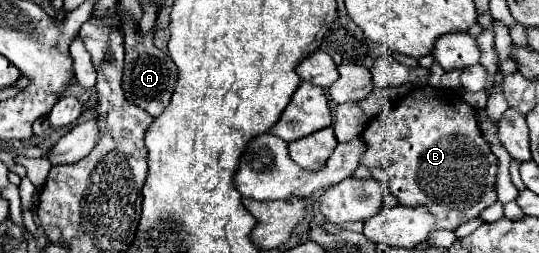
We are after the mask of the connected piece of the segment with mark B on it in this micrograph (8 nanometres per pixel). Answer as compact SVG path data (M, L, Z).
M420 87L412 89L398 105L386 113L380 113L364 129L362 139L366 141L366 153L362 163L366 167L382 167L390 173L392 193L398 197L400 205L406 207L428 207L436 217L434 229L454 231L460 223L476 219L482 209L496 203L496 173L498 159L490 151L488 143L482 139L482 131L476 121L476 111L464 103L458 93L448 89Z

